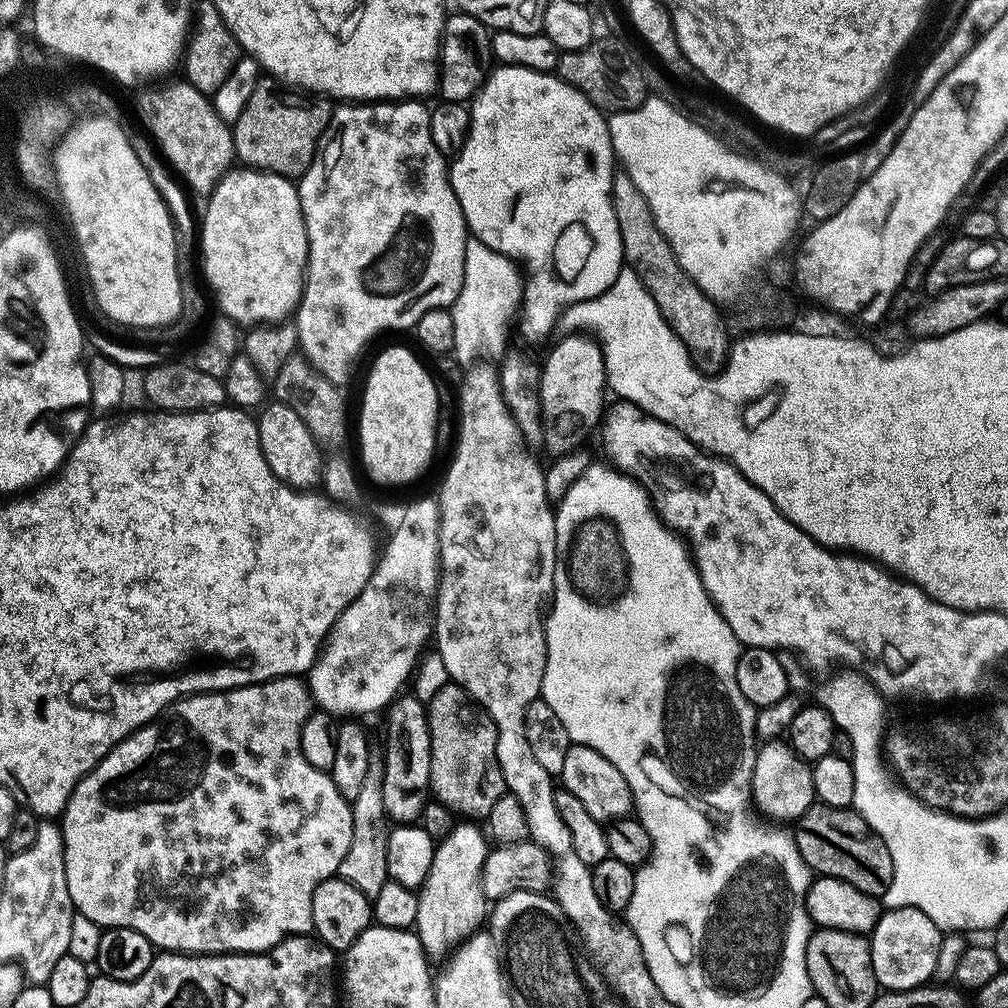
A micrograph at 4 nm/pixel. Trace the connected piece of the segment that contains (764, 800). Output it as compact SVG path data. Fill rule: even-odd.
M764 742L756 748L756 761L752 771L751 803L764 816L772 820L799 820L802 813L811 808L814 794L814 778L809 761L801 759L787 742Z

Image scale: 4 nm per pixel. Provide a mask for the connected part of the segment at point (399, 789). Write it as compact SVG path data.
M401 694L388 705L384 716L384 773L382 806L397 825L419 821L430 799L430 726L425 701Z

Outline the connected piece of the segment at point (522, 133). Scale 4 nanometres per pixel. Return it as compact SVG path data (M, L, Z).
M517 64L496 66L489 71L480 91L470 101L470 126L468 137L459 154L451 157L448 180L462 206L462 214L468 223L469 233L480 240L490 250L507 256L522 269L524 292L518 309L520 332L536 344L552 332L552 327L561 323L564 311L573 304L581 304L590 298L598 298L618 278L620 269L625 267L622 250L622 234L618 234L618 218L614 218L612 205L612 178L614 175L614 153L610 142L610 130L605 113L588 101L586 94L570 86L551 72L535 72L529 68L519 68Z

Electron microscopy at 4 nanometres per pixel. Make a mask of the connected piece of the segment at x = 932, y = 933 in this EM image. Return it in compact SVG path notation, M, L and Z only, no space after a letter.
M890 908L880 913L880 921L872 927L872 965L877 985L889 992L901 992L927 985L935 977L942 933L922 910Z

